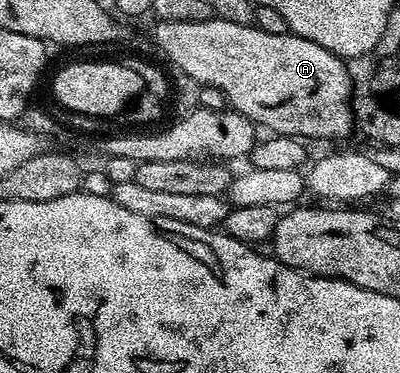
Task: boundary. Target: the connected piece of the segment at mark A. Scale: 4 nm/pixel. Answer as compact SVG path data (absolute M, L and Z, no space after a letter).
M216 16L203 20L202 22L162 22L156 23L157 27L153 30L153 42L186 74L189 78L194 78L194 83L203 86L214 86L223 92L226 103L232 109L238 110L243 116L247 116L258 127L264 128L266 131L275 134L286 134L292 138L302 140L330 140L329 138L345 138L349 133L354 133L355 123L353 120L353 99L355 97L355 87L353 78L350 74L350 67L347 65L346 59L341 58L338 54L332 54L327 48L323 48L319 44L315 44L306 38L300 38L295 33L287 33L283 36L271 36L271 32L263 32L257 29L256 25L250 24L231 24L227 20Z

